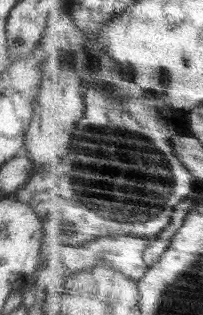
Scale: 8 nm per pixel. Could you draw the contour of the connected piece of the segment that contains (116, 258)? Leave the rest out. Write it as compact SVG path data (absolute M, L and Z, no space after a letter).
M139 235L113 237L107 237L107 239L103 237L83 247L63 245L61 247L63 263L73 273L81 273L97 265L107 265L107 267L115 267L117 271L123 271L131 279L144 278L150 267L143 262L143 252L149 247L151 239L145 239Z

